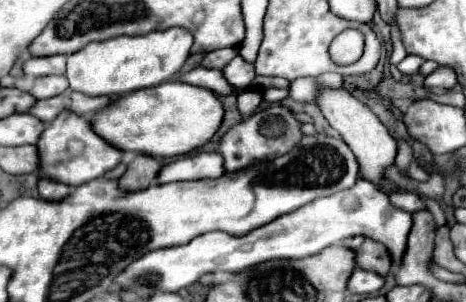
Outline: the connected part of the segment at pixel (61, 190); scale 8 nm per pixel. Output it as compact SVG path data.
M45 178L39 180L39 196L43 200L65 200L65 196L69 196L69 192L71 192L71 186L67 186L67 184L59 184L59 182L45 180Z

